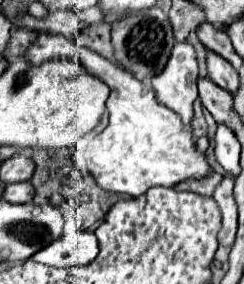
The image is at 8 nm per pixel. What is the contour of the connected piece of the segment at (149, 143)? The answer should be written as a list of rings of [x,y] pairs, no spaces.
[[[35,32],[35,42],[31,42],[27,48],[25,60],[31,66],[41,66],[43,62],[61,58],[79,58],[85,70],[103,80],[111,90],[107,98],[109,126],[99,136],[95,136],[87,148],[89,170],[93,176],[97,174],[95,178],[101,188],[135,198],[153,186],[171,188],[181,180],[209,174],[211,168],[205,160],[205,154],[197,152],[191,128],[183,126],[175,112],[157,102],[155,90],[149,84],[139,82],[131,72],[115,66],[111,60],[99,56],[91,48],[79,46],[73,38],[53,32]]]

